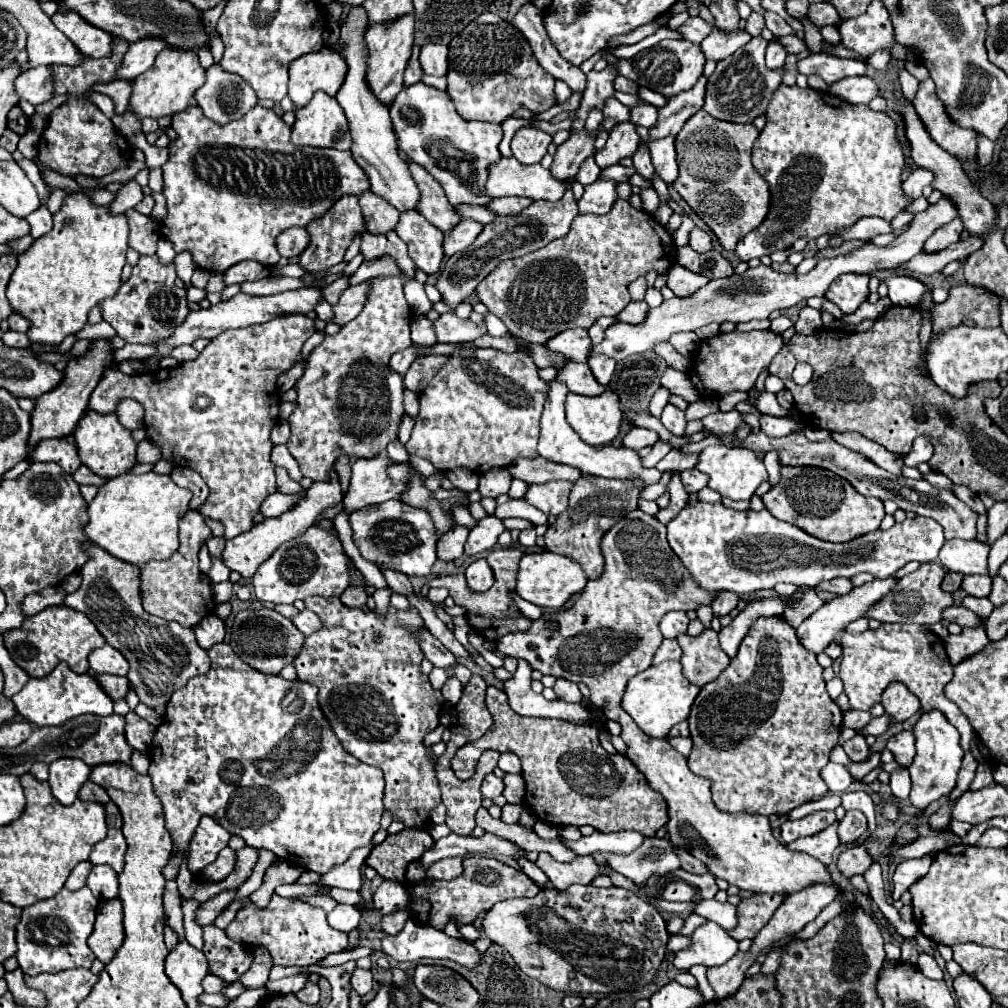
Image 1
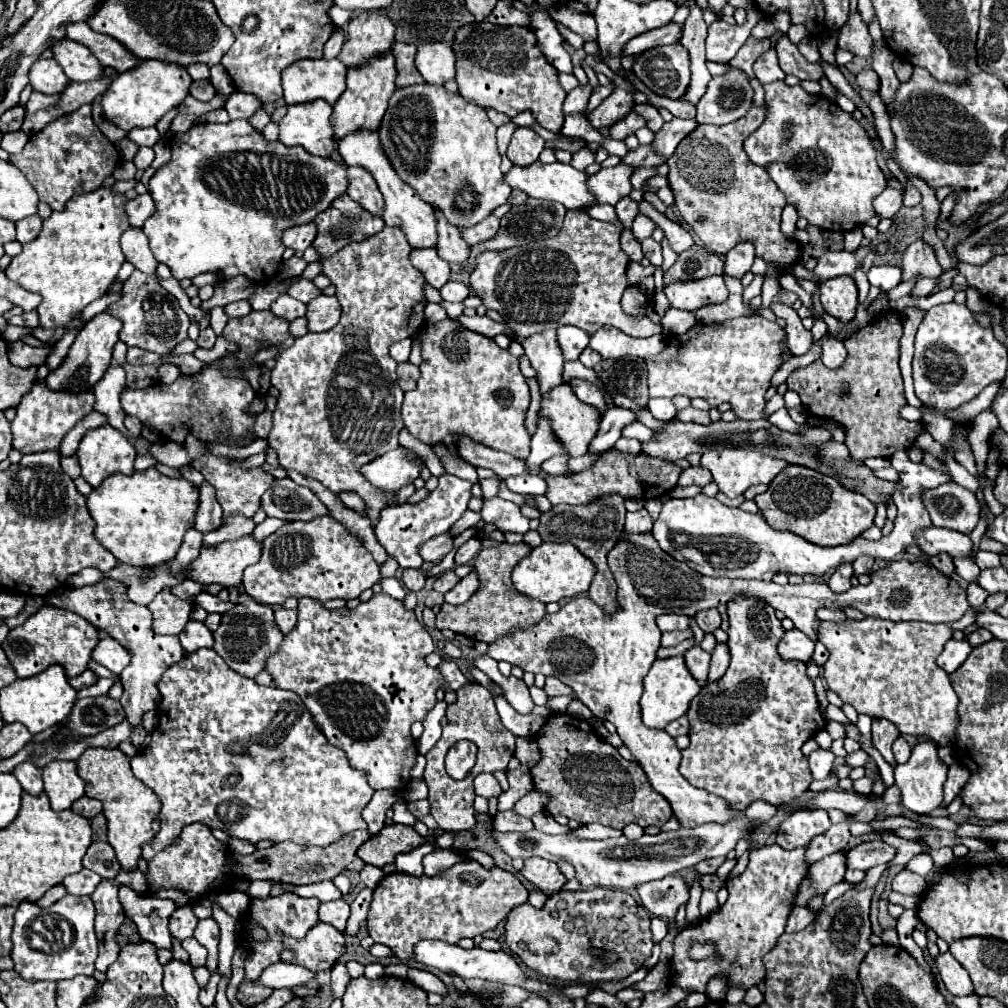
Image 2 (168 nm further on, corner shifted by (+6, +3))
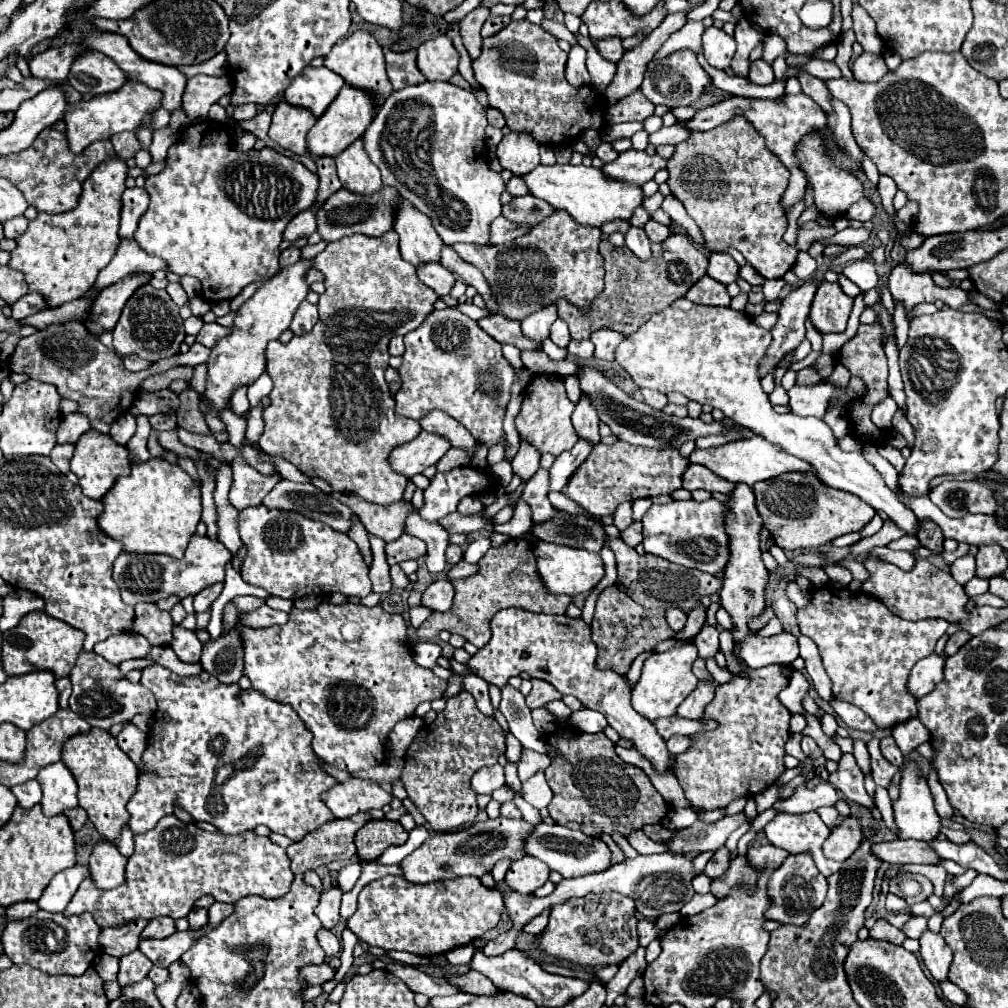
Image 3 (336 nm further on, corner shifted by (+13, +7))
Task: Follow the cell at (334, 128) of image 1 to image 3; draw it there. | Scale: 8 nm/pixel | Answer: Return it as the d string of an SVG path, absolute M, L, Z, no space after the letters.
M280 101L274 115L268 137L284 149L294 153L306 153L306 133L316 123L316 117L302 107L292 107L286 101Z

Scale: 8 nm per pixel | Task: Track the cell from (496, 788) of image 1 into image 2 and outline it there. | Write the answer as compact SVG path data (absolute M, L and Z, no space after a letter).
M481 773L475 777L475 793L489 799L489 797L501 795L501 787L491 773Z

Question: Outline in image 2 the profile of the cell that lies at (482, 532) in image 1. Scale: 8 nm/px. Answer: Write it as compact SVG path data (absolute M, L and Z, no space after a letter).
M471 537L467 543L463 543L457 553L455 553L455 563L457 565L465 565L465 563L471 563L473 557L479 553L481 549L481 539L479 537Z

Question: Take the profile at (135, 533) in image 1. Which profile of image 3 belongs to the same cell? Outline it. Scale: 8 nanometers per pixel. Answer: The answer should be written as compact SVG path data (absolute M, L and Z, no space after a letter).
M166 459L132 463L132 475L118 479L102 503L104 513L98 517L98 525L108 537L120 541L124 551L164 553L176 559L182 559L202 513L200 485L184 469Z

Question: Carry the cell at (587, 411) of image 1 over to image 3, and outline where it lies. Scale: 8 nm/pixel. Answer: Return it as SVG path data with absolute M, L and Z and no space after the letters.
M534 375L534 379L524 389L524 401L520 413L514 419L516 431L524 441L530 441L540 453L560 455L576 445L576 431L572 431L570 415L574 403L568 399L564 389L564 379L560 375Z

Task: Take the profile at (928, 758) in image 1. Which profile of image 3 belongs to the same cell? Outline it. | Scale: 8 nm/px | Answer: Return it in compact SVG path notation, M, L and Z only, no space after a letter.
M908 761L902 773L900 797L894 801L894 823L898 839L932 841L942 829L928 783L914 761Z

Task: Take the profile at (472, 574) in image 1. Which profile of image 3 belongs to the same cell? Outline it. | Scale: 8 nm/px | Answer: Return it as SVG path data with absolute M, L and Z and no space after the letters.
M438 579L428 585L428 589L422 593L422 607L428 607L430 611L450 611L454 599L452 583L448 579Z

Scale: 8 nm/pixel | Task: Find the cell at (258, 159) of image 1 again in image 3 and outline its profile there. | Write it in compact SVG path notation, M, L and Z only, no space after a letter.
M204 121L190 125L180 135L180 141L168 151L166 169L158 175L150 175L144 189L150 195L150 205L136 231L138 245L148 251L148 255L164 259L170 271L196 277L202 285L202 299L214 303L234 299L246 285L266 281L278 273L280 235L294 215L314 205L318 177L302 163L268 147L240 153L230 143L230 135L222 123Z

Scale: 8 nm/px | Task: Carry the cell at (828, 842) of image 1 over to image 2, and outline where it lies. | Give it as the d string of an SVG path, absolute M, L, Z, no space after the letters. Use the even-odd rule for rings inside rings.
M777 843L765 845L755 855L751 855L745 873L727 881L729 899L719 907L719 913L705 917L697 927L683 929L675 939L675 955L671 957L671 985L679 985L683 989L693 989L705 993L705 985L709 977L717 973L727 973L729 983L741 983L745 989L757 985L763 979L763 955L775 947L777 937L785 931L787 917L793 909L793 895L809 869L805 861L807 847L797 847L787 851ZM711 939L717 943L717 955L703 961L691 961L687 957L689 943Z

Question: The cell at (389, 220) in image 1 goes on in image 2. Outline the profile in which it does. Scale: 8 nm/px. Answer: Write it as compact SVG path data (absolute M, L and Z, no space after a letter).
M359 167L349 169L347 195L351 199L355 199L363 209L367 209L375 217L381 217L385 211L385 201L383 201L383 195L381 195L375 179Z

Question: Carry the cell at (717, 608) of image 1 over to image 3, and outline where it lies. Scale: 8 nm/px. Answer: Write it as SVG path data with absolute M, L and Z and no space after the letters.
M704 625L702 631L700 631L700 633L696 635L696 639L694 639L694 645L698 647L698 655L700 655L700 659L714 657L714 655L720 651L720 645L718 645L718 631L716 631L716 627Z

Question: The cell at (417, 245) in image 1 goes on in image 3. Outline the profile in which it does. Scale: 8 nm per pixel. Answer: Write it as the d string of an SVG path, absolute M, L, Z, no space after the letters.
M428 263L428 267L420 267L418 271L418 279L428 285L430 289L434 289L434 293L438 297L444 297L444 295L450 295L452 287L454 287L454 275L444 269L440 263Z

